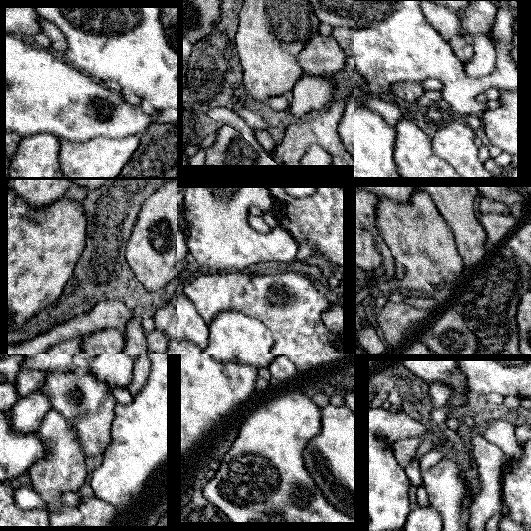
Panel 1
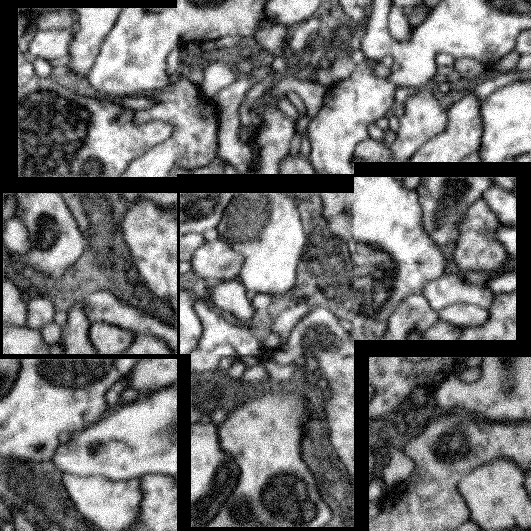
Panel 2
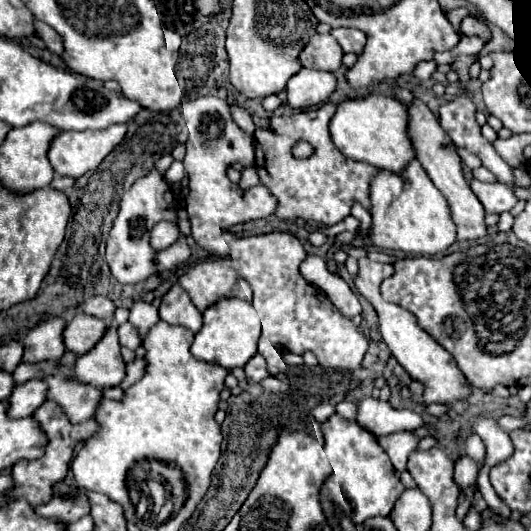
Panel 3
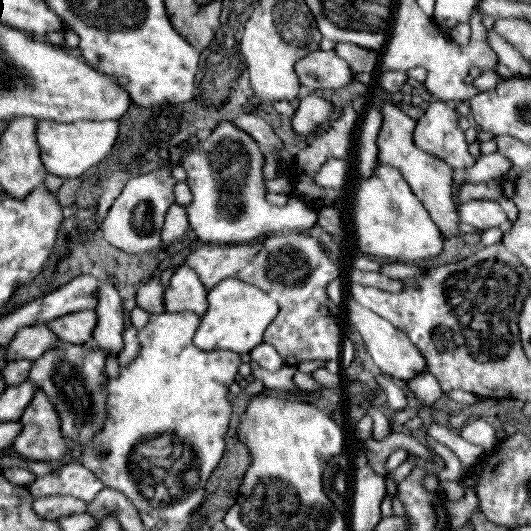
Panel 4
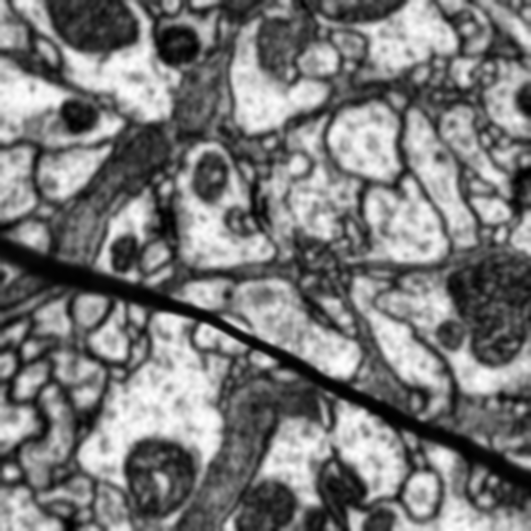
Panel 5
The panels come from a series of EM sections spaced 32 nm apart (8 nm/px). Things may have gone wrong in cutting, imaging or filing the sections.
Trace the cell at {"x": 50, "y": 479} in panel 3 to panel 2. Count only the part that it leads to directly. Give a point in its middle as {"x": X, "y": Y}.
{"x": 477, "y": 252}

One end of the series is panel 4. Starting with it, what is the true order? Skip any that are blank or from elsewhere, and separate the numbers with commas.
4, 2, 1, 5, 3

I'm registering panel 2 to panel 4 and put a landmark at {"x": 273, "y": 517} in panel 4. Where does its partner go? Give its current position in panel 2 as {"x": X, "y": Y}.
{"x": 286, "y": 510}

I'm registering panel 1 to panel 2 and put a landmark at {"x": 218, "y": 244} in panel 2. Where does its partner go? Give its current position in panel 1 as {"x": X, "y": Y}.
{"x": 316, "y": 39}

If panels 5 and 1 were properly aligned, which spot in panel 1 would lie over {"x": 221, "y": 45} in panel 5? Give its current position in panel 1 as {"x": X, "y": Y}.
{"x": 228, "y": 15}

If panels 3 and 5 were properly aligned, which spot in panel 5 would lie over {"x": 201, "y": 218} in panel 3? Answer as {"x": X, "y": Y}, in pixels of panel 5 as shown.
{"x": 190, "y": 237}

